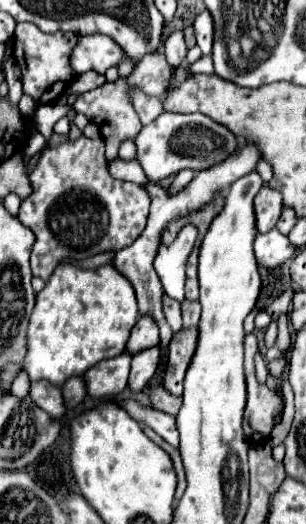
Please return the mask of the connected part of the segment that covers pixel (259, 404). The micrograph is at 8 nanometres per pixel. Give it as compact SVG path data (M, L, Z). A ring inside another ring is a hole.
M254 334L245 336L244 372L247 386L247 401L243 414L243 430L247 439L253 442L267 440L273 430L273 414L277 410L279 396L267 386L259 386L255 380L255 364L253 358L257 354L257 338Z

